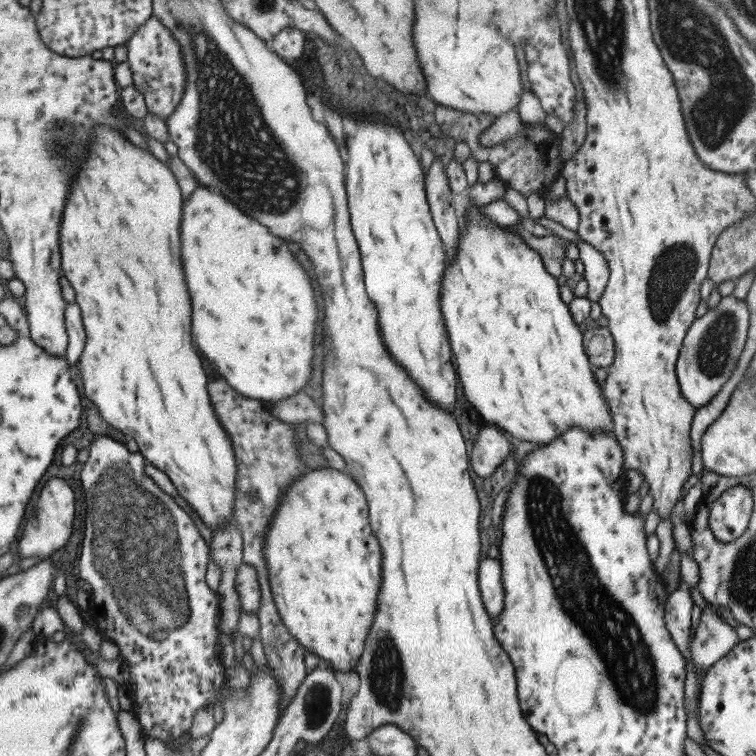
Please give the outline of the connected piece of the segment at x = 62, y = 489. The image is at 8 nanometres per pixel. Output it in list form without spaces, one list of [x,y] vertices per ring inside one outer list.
[[[60,478],[48,480],[40,490],[40,496],[36,500],[34,516],[24,524],[24,532],[20,536],[20,542],[16,544],[18,554],[28,558],[39,556],[43,560],[52,552],[63,548],[70,540],[72,530],[74,530],[74,514],[76,514],[74,506],[76,506],[76,502],[72,488]]]

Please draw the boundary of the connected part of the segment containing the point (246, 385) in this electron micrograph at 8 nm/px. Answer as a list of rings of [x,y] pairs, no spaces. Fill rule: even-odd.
[[[199,186],[192,194],[183,200],[181,216],[181,260],[184,272],[186,272],[186,284],[190,290],[192,302],[191,337],[193,345],[212,366],[222,375],[222,378],[240,395],[261,400],[266,404],[284,400],[292,396],[308,384],[310,372],[312,372],[312,358],[314,358],[314,344],[316,344],[316,326],[318,326],[318,307],[316,296],[312,287],[312,280],[308,272],[302,269],[294,254],[290,252],[290,246],[274,234],[268,232],[269,228],[260,224],[257,220],[246,216],[245,211],[239,209],[224,194],[218,194],[206,186]]]

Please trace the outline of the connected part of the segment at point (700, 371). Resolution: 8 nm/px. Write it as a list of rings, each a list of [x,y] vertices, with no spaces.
[[[729,295],[724,296],[715,308],[708,309],[702,317],[696,317],[690,325],[677,358],[675,373],[682,396],[695,409],[705,407],[733,376],[746,344],[748,321],[747,302]]]

